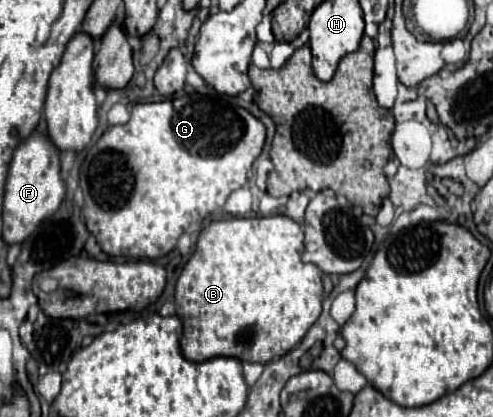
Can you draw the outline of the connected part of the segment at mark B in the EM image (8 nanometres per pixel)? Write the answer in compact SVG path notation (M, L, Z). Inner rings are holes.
M282 214L266 216L266 218L226 218L226 220L210 222L200 232L196 250L190 256L190 260L186 262L180 278L176 280L176 314L180 316L180 320L184 324L184 334L180 338L180 348L182 348L184 358L192 360L192 362L206 362L210 358L228 356L228 358L238 358L244 362L266 364L266 362L290 352L304 338L304 332L308 332L308 328L318 320L318 316L322 312L322 292L324 290L322 290L320 270L314 264L304 264L302 252L304 252L304 232L302 232L300 224L296 224L292 218L282 216Z

